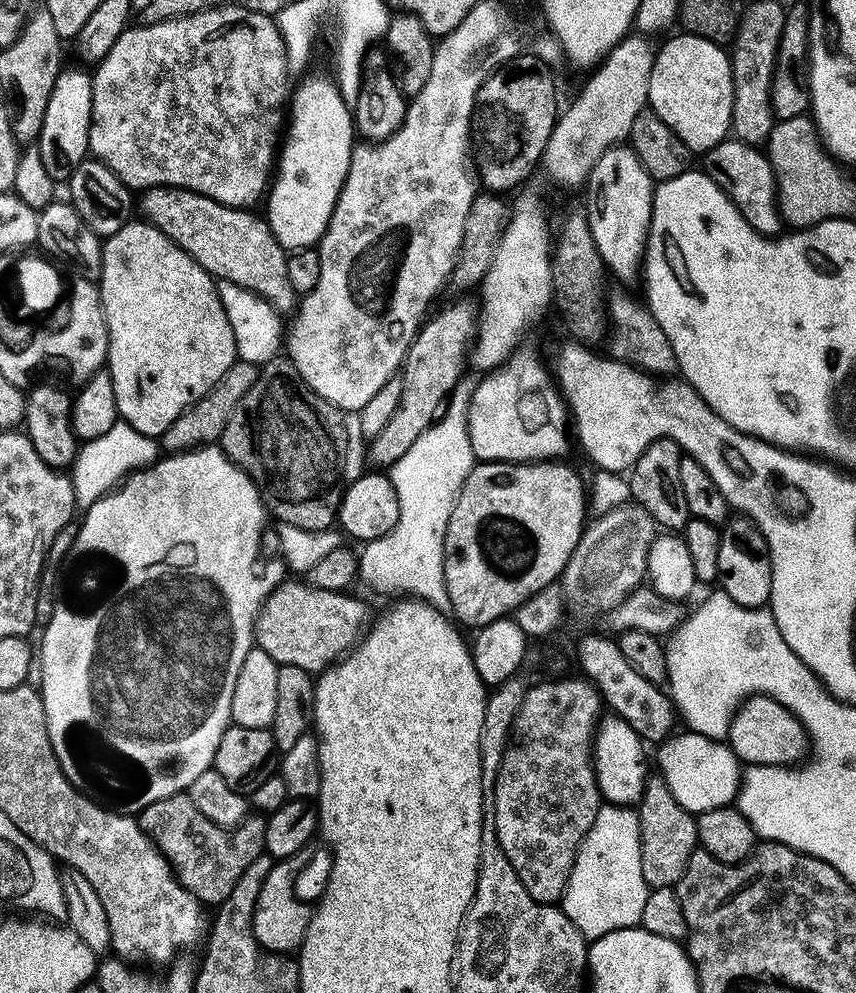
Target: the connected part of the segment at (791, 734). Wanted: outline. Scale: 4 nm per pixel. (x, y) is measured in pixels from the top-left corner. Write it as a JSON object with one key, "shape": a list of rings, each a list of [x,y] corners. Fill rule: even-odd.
{"shape":[[[752,694],[736,709],[732,727],[728,729],[727,743],[737,760],[745,765],[769,764],[770,766],[792,766],[805,759],[810,741],[804,725],[782,702],[769,696]]]}

